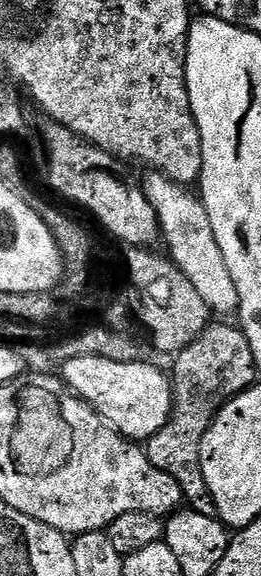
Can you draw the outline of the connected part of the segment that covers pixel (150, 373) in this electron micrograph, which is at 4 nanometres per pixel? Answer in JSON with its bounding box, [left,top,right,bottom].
[62,357,172,443]

